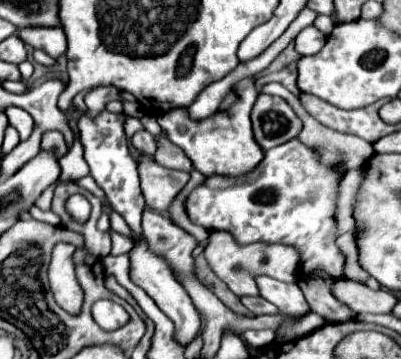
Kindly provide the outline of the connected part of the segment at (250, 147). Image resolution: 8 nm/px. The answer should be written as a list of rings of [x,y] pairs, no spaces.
[[[245,78],[237,82],[231,90],[237,92],[237,104],[233,104],[229,112],[221,112],[221,116],[217,116],[215,112],[203,120],[191,120],[187,108],[173,108],[169,112],[159,114],[159,124],[167,132],[169,140],[177,144],[193,162],[193,166],[205,176],[211,176],[211,174],[241,176],[249,172],[253,166],[257,166],[263,156],[263,150],[253,140],[251,120],[249,120],[251,108],[257,100],[255,84],[251,78]]]

